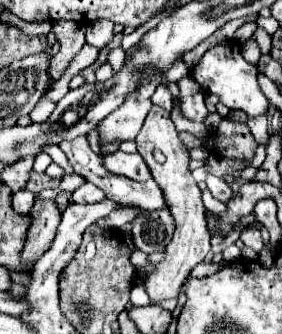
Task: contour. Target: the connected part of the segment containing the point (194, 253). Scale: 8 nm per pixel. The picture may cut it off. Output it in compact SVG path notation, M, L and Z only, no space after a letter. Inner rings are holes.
M153 106L143 122L141 132L135 138L137 142L137 150L139 154L145 158L155 182L161 186L161 190L165 190L165 204L169 208L169 212L173 214L177 228L175 234L171 238L171 242L165 248L165 258L155 264L155 270L145 278L143 286L151 298L151 304L161 304L163 300L169 298L177 298L181 284L185 282L185 278L189 276L189 272L201 262L205 260L205 256L211 250L209 244L209 230L207 230L207 220L205 220L205 206L201 202L201 190L197 186L197 182L191 176L189 170L189 150L183 146L183 142L177 136L177 130L169 118L169 112L165 112L159 106ZM155 150L159 150L165 156L165 162L157 162L155 160Z

